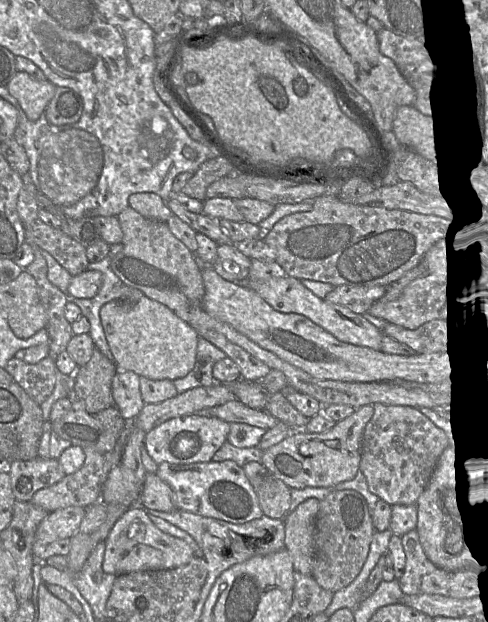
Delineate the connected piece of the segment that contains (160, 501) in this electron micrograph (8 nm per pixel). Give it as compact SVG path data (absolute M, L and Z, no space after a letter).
M146 473L140 495L140 505L145 510L172 512L176 510L175 495L170 486L157 474Z

